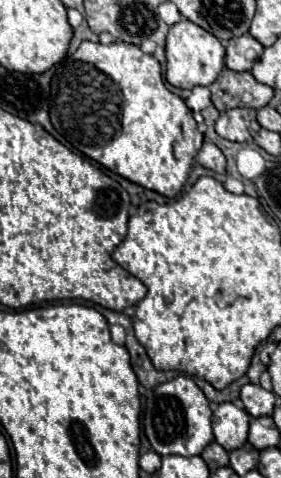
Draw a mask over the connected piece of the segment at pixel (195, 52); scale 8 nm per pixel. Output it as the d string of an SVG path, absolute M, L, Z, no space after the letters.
M185 18L169 28L165 52L167 52L167 70L165 70L167 82L177 88L209 86L223 70L223 60L225 60L223 44L213 34L209 34L207 30Z

